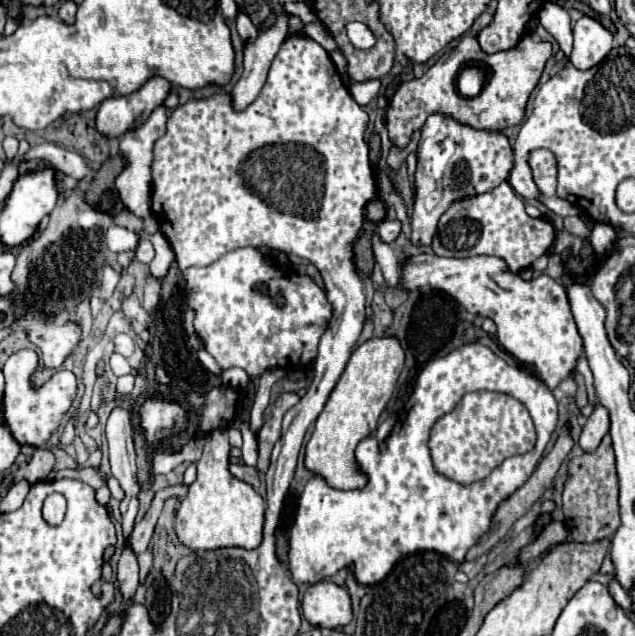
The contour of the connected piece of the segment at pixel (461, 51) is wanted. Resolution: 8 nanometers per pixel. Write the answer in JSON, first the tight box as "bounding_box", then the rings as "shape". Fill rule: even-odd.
{"bounding_box":[388,34,554,146],"shape":[[[526,34],[520,42],[506,50],[496,54],[486,54],[476,36],[464,36],[452,50],[444,52],[434,66],[428,68],[428,72],[410,82],[402,82],[400,88],[394,92],[390,104],[388,104],[388,130],[394,144],[404,146],[414,130],[420,130],[424,124],[424,118],[432,112],[444,112],[458,122],[470,124],[472,128],[486,128],[486,130],[504,130],[508,126],[520,124],[524,118],[526,102],[532,90],[536,88],[546,60],[554,54],[552,44],[544,40],[534,40],[532,34]],[[466,64],[484,64],[490,68],[492,78],[484,84],[484,90],[474,96],[466,98],[460,96],[456,90],[456,76]]]}

